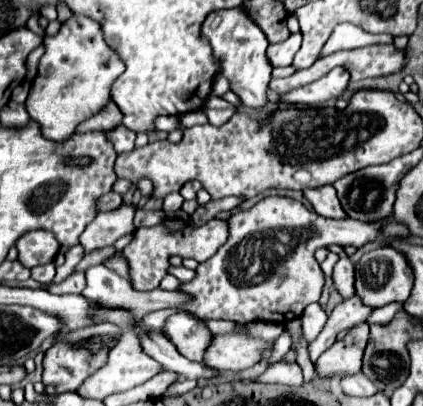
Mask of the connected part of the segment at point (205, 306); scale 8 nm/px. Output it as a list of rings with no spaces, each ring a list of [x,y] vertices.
[[[269,196],[259,200],[251,210],[237,212],[229,220],[229,238],[227,242],[219,248],[219,256],[215,254],[213,258],[201,262],[195,270],[195,278],[191,282],[185,282],[179,286],[187,296],[193,296],[189,304],[181,304],[173,308],[175,312],[189,312],[199,318],[221,318],[221,320],[231,320],[231,322],[289,322],[293,318],[299,318],[303,310],[311,304],[318,302],[325,283],[325,276],[319,263],[313,258],[313,252],[321,246],[355,246],[361,248],[373,240],[383,238],[381,228],[383,220],[375,224],[365,224],[361,220],[353,218],[343,218],[343,220],[331,220],[323,218],[311,210],[307,210],[301,202],[285,196]]]

